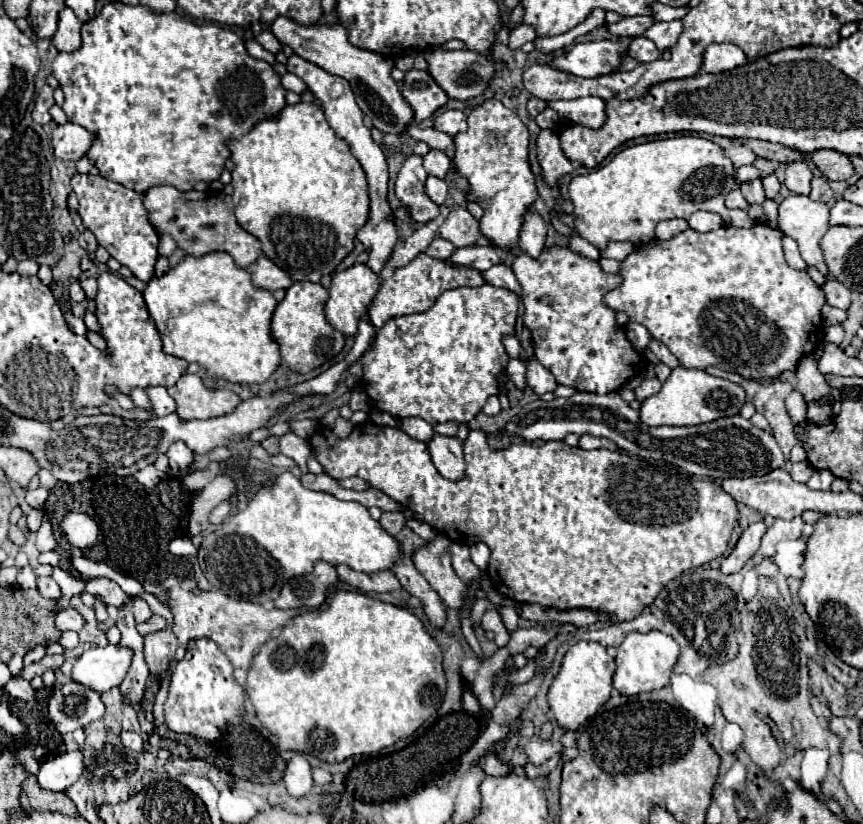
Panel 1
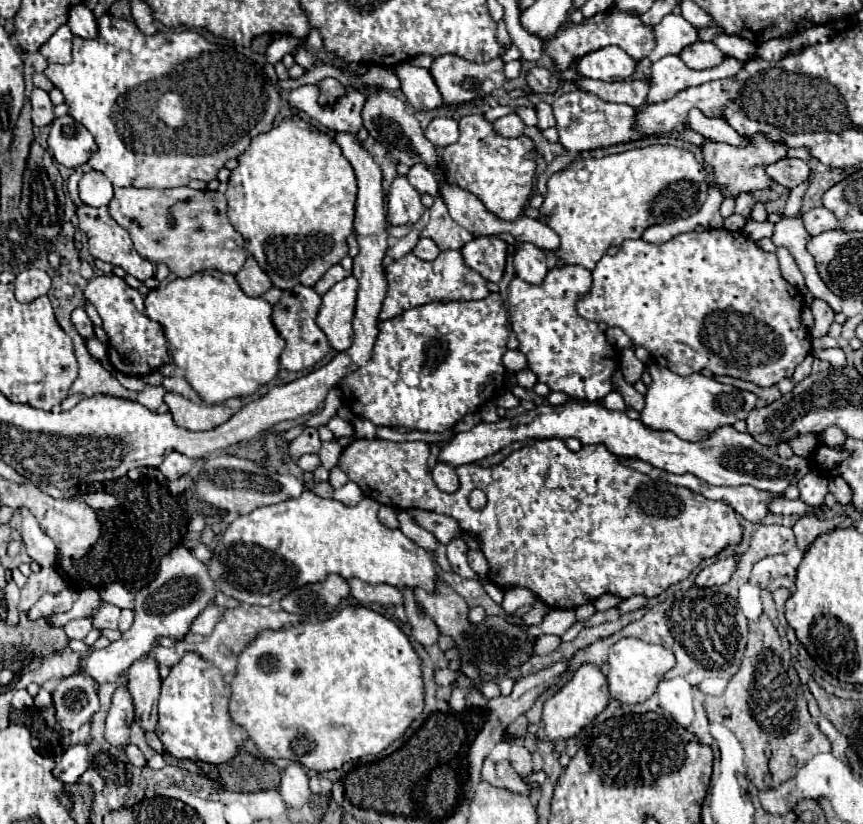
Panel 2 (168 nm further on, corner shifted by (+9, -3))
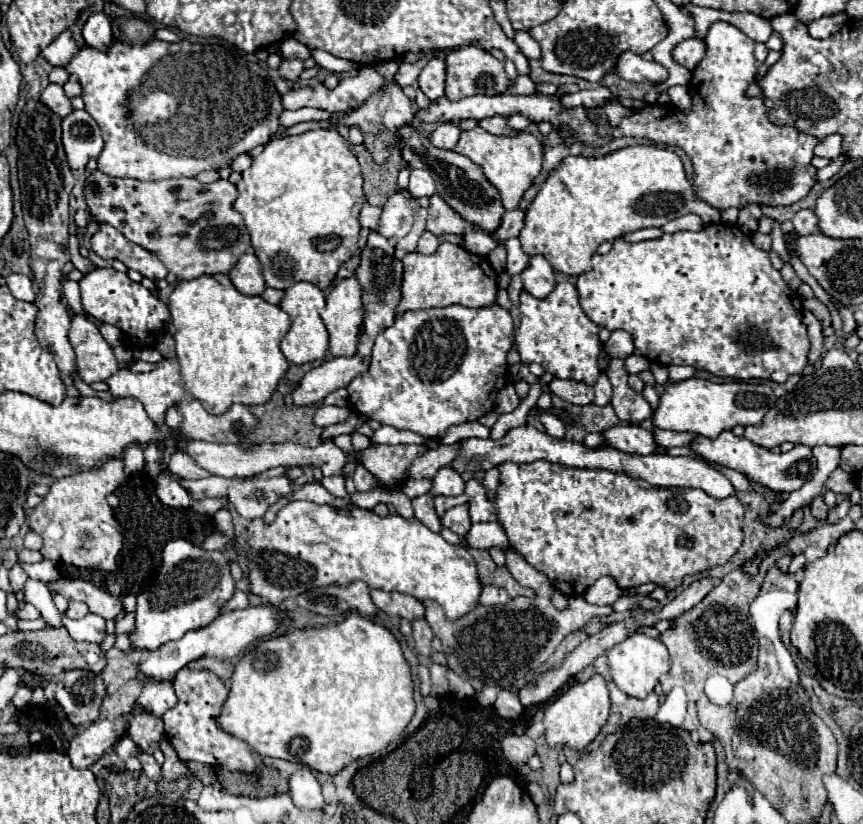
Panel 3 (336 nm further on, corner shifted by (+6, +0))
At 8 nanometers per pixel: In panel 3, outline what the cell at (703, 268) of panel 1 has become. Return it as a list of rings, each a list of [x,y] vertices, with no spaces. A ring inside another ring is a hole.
[[[707,224],[699,232],[663,234],[657,240],[637,244],[617,240],[609,254],[593,256],[591,270],[577,280],[577,290],[583,312],[597,326],[609,332],[629,332],[635,348],[651,362],[663,366],[687,364],[719,378],[761,378],[773,382],[785,382],[807,366],[811,344],[797,294],[771,266],[767,252],[755,248],[751,238],[735,224]]]

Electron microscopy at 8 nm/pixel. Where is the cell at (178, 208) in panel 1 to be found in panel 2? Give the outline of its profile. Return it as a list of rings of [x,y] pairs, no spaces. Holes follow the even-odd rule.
[[[124,187],[114,189],[108,207],[110,215],[130,231],[134,249],[152,263],[166,263],[178,277],[190,277],[204,269],[236,275],[248,257],[242,235],[226,217],[226,197],[220,191]]]

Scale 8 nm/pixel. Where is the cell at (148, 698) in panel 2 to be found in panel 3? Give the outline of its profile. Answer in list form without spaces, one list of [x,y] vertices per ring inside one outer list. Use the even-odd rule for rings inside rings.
[[[137,712],[131,718],[129,734],[133,736],[133,742],[137,744],[139,752],[145,752],[151,744],[157,744],[159,740],[165,738],[163,732],[163,720],[147,714],[147,712]]]

